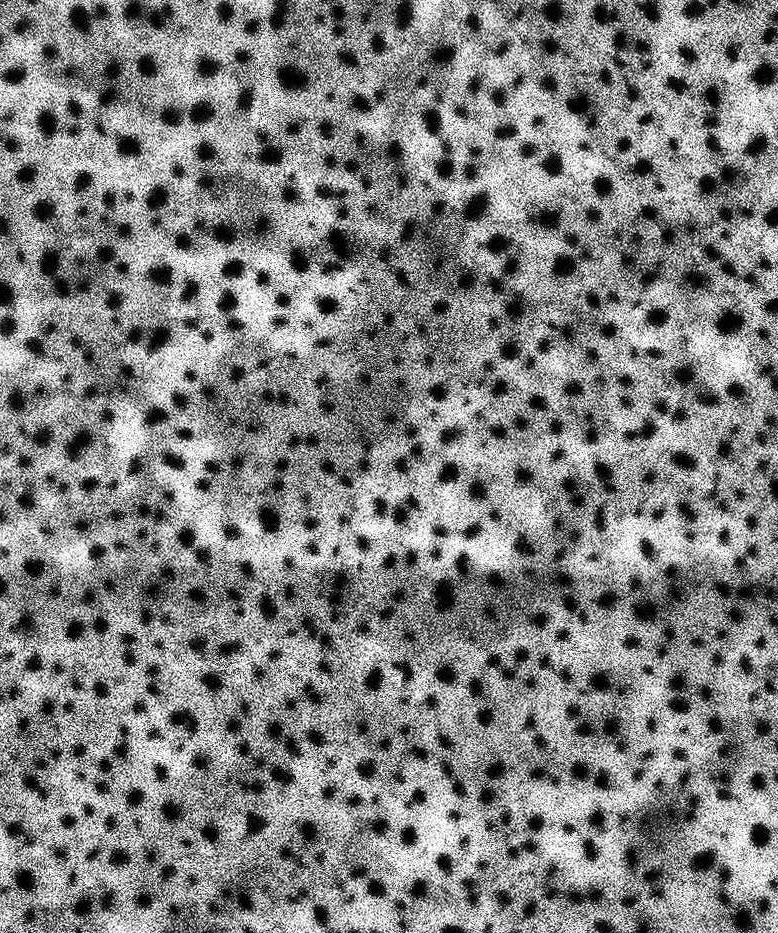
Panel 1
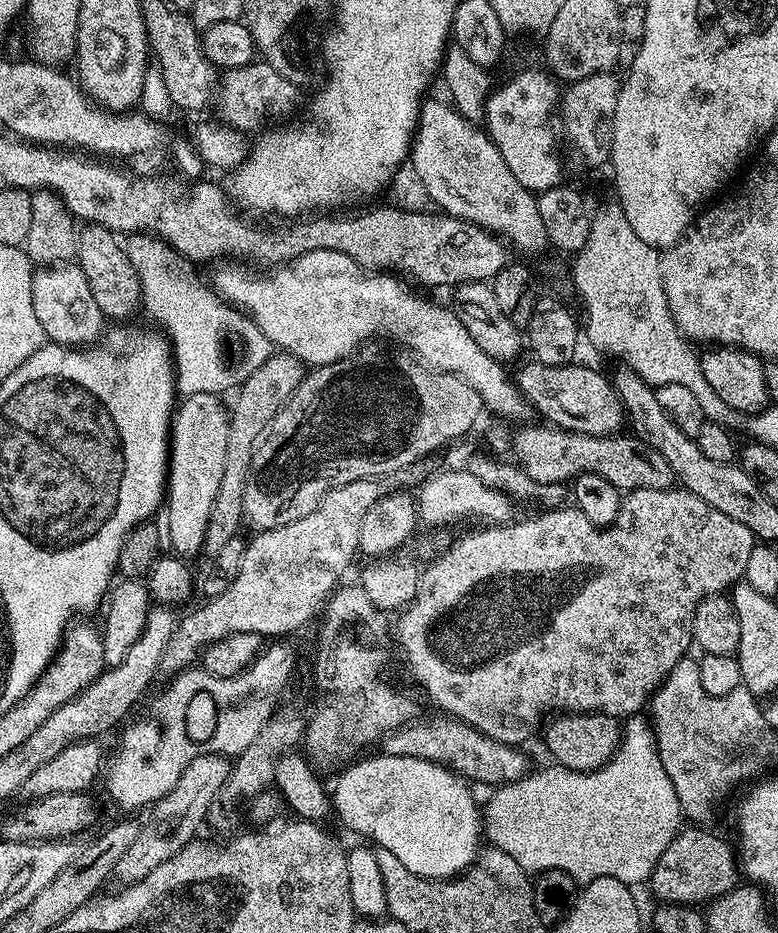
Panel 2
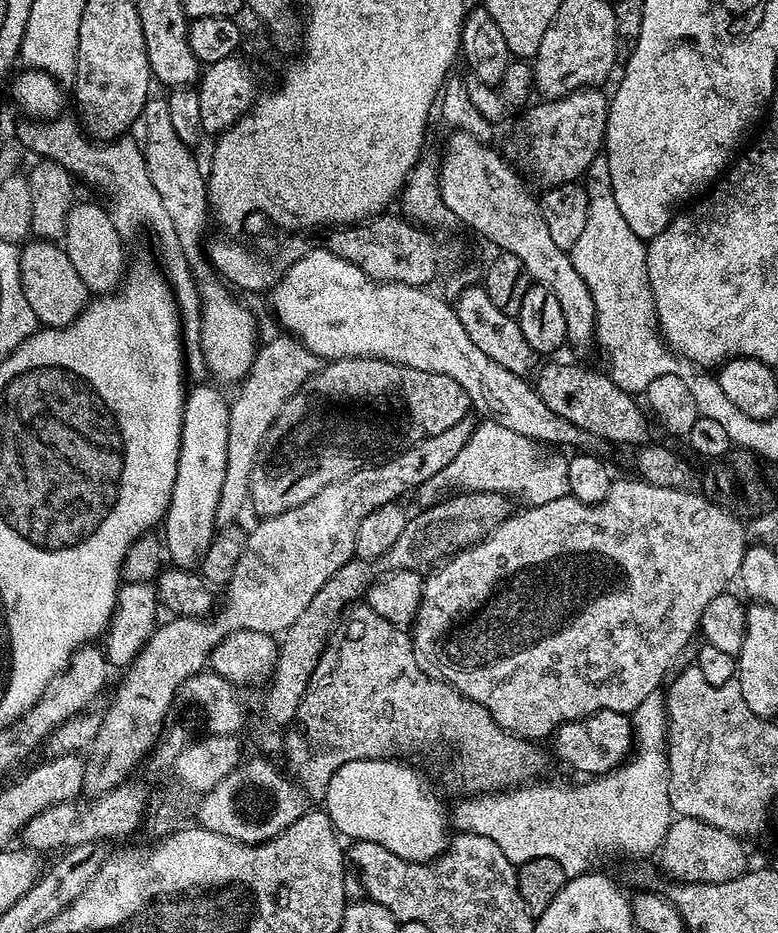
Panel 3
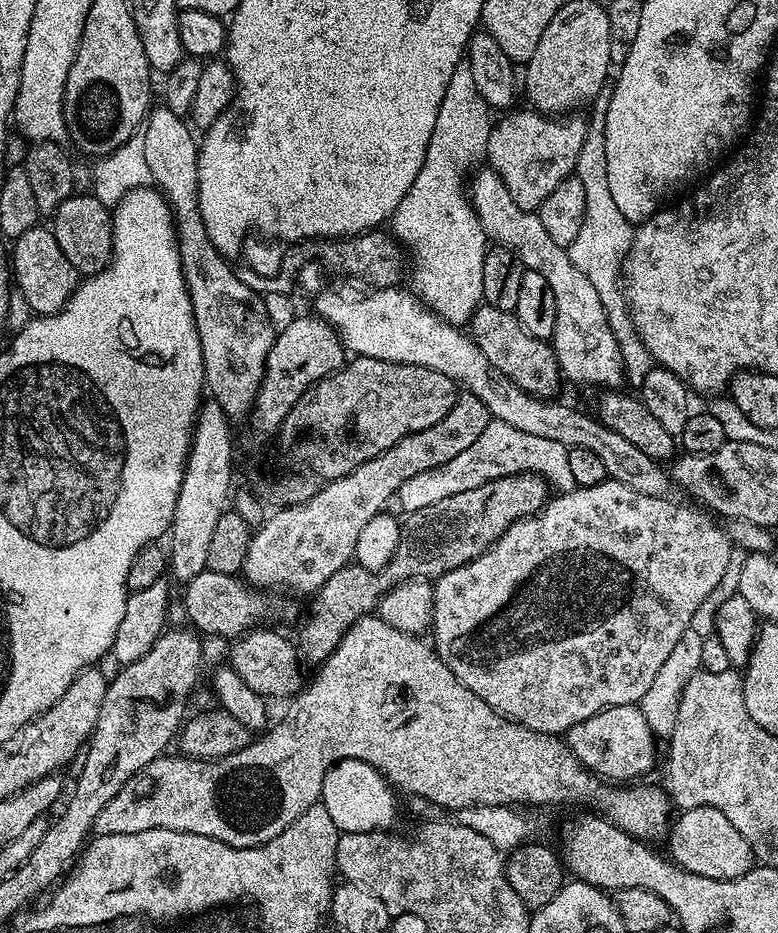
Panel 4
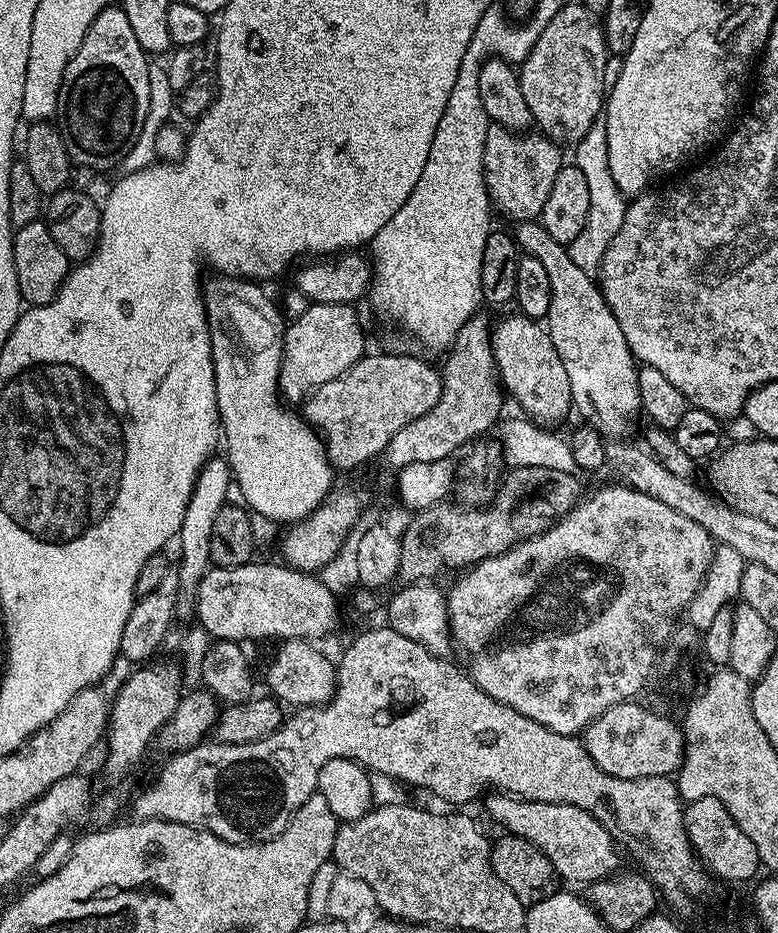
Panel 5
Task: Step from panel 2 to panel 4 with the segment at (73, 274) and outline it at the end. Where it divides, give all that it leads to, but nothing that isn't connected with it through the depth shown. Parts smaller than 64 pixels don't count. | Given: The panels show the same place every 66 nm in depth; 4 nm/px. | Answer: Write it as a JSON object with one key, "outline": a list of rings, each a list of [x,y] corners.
{"outline":[[[37,226],[26,230],[10,244],[10,276],[15,291],[32,308],[36,316],[58,314],[68,299],[78,290],[78,273],[70,266],[58,238],[54,238],[51,227]]]}

